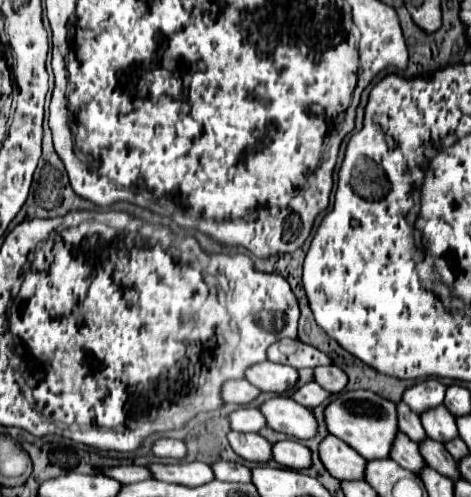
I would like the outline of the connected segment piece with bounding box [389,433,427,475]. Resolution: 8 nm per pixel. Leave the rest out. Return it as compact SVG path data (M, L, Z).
M397 433L389 457L393 461L397 461L403 469L413 471L415 475L419 475L423 471L423 467L427 467L423 455L419 453L419 445L415 441L407 439L407 435L403 435L403 433Z

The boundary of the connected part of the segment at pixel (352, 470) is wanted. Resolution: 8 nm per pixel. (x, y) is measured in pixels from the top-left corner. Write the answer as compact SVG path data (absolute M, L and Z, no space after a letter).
M329 435L319 445L319 457L327 471L339 481L359 481L363 479L363 469L367 461L347 443Z

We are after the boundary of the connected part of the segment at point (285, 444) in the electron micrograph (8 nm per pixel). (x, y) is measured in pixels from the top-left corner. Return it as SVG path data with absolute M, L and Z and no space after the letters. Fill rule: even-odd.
M285 439L273 445L273 459L289 469L307 469L311 467L311 449L293 439Z

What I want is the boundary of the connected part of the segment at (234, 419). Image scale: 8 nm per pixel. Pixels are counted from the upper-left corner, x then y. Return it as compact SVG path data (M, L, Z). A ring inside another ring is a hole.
M241 407L233 411L229 415L229 421L231 421L231 429L239 433L259 433L267 425L267 421L263 419L263 413L251 407Z

